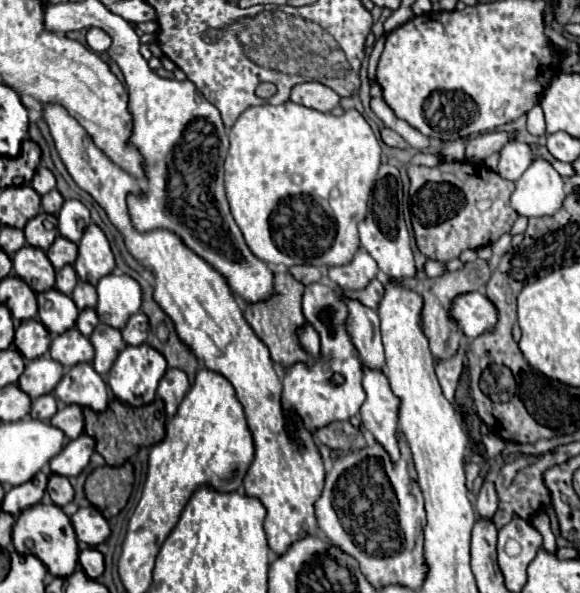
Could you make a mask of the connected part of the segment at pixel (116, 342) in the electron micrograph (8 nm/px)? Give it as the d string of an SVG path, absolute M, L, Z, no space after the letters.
M102 322L90 334L90 342L96 350L92 366L98 374L106 376L108 370L112 368L118 352L126 348L126 342L122 340L122 334L118 328L110 328L108 324L102 324Z

